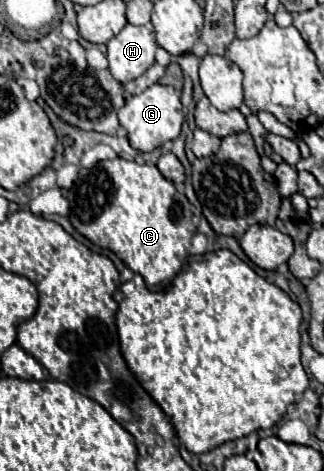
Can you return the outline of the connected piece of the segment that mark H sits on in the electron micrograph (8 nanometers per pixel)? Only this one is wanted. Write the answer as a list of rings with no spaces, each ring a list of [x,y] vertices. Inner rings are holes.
[[[126,24],[106,46],[110,74],[122,84],[142,76],[154,64],[154,52],[158,48],[154,32],[148,26],[134,24]]]

